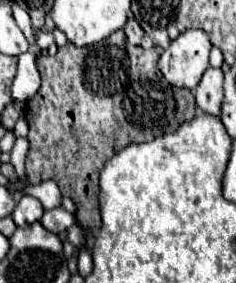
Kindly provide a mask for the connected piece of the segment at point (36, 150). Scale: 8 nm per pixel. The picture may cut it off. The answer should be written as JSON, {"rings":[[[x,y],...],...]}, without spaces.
{"rings":[[[117,30],[109,38],[83,48],[67,42],[63,48],[59,48],[55,56],[39,56],[35,60],[41,74],[41,88],[33,98],[29,98],[25,114],[29,122],[29,154],[25,160],[27,178],[31,184],[39,184],[43,180],[57,182],[61,194],[75,200],[77,218],[85,228],[101,228],[97,196],[99,174],[105,162],[129,144],[151,142],[157,136],[175,132],[183,122],[195,118],[197,106],[191,90],[177,88],[175,100],[175,94],[171,94],[171,84],[157,68],[157,60],[159,56],[153,48],[145,50],[141,46],[127,44],[127,36],[123,30]]]}

